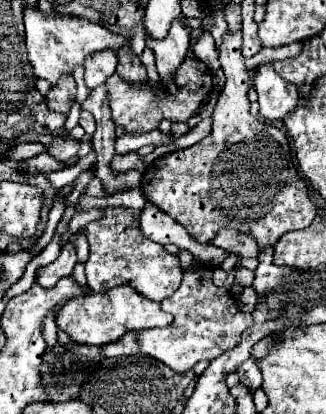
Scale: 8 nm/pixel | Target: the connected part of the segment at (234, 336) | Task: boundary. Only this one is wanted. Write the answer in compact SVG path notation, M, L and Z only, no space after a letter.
M194 263L192 269L184 273L176 293L162 301L162 309L172 313L174 321L164 329L140 331L140 351L180 373L192 369L198 361L212 361L224 351L236 347L236 343L240 343L242 331L252 325L252 313L240 311L228 289L214 287L212 269L198 263Z

